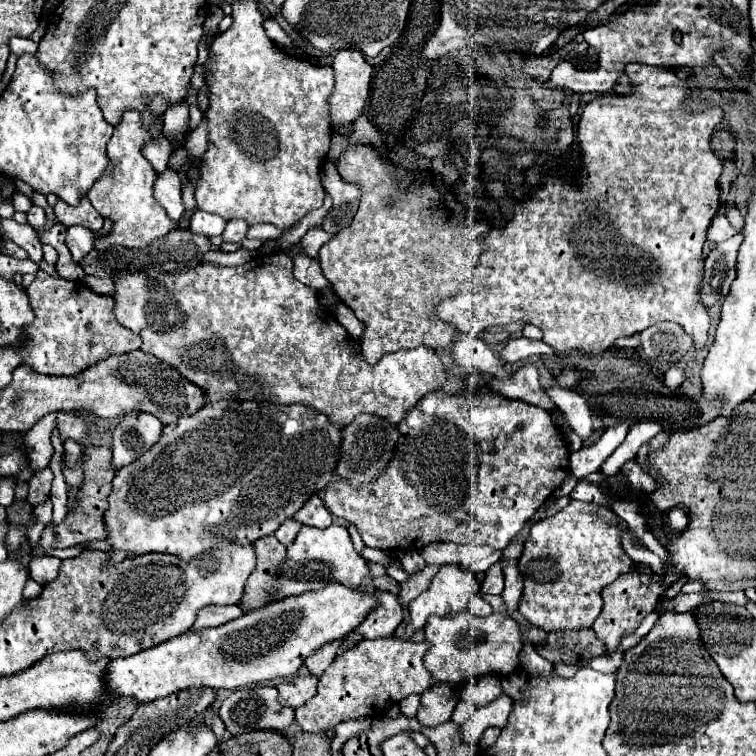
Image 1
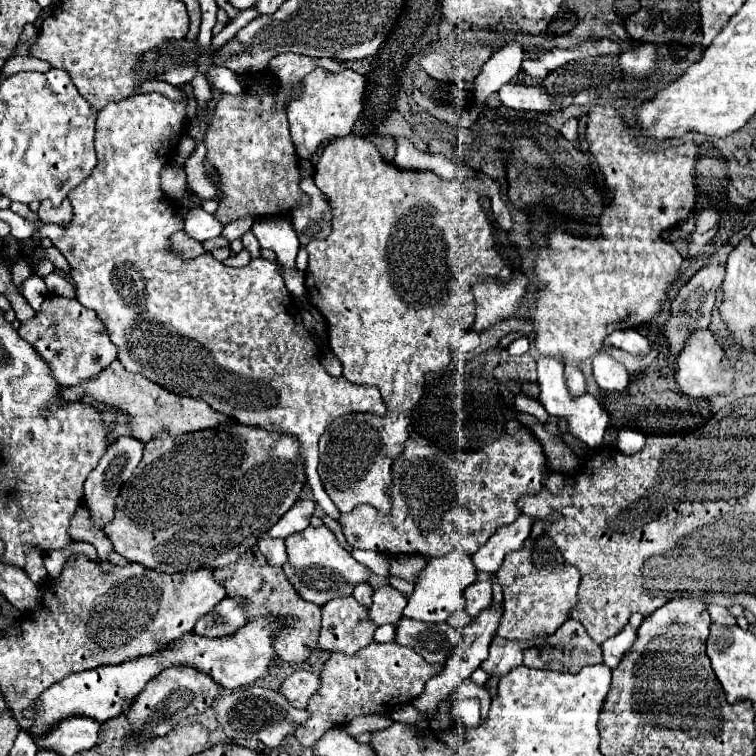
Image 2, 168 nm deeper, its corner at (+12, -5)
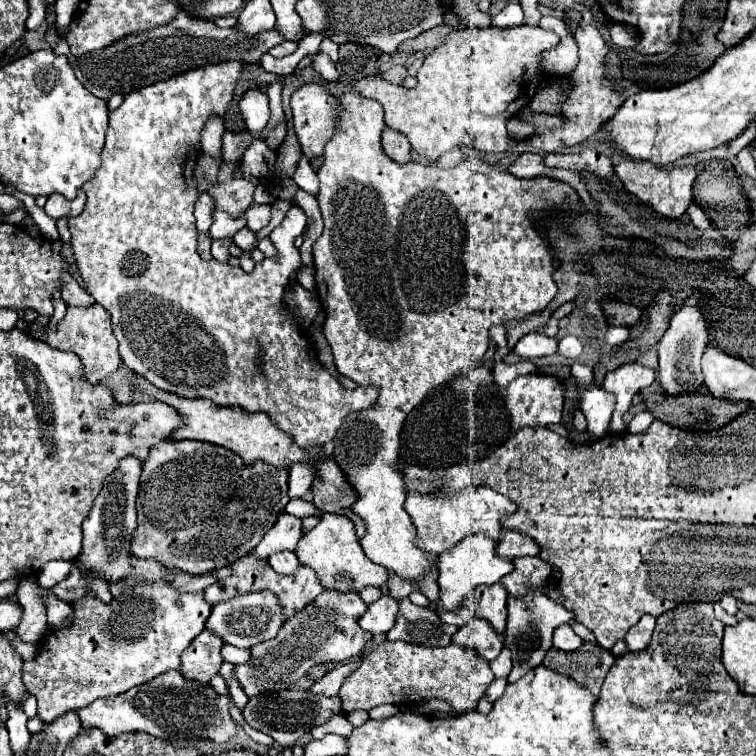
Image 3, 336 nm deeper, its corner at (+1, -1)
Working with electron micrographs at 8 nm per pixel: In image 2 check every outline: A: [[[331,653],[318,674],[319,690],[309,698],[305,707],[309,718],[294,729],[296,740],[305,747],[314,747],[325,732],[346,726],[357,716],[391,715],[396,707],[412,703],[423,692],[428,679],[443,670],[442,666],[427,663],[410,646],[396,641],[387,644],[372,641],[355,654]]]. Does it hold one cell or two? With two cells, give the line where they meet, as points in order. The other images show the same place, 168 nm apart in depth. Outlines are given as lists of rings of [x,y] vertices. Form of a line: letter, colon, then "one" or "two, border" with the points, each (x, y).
A: one

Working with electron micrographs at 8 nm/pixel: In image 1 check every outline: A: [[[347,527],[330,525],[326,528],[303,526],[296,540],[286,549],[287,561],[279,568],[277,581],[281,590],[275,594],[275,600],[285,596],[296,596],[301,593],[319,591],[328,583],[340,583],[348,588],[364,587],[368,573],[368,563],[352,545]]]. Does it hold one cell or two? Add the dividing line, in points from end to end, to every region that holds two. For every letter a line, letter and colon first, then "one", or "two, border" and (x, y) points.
A: one

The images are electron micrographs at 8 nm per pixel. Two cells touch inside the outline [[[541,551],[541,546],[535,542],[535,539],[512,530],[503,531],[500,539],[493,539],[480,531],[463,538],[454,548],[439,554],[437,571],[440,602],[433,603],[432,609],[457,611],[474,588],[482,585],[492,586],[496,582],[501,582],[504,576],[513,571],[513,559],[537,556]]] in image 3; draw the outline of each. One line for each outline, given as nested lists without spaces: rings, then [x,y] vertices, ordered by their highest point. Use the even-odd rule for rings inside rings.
[[[506,530],[498,539],[497,553],[509,560],[522,556],[537,556],[541,551],[541,546],[535,539],[520,532]]]
[[[479,531],[460,540],[454,548],[439,554],[437,571],[440,602],[433,603],[432,609],[457,611],[474,588],[482,585],[492,586],[496,582],[501,582],[504,576],[513,571],[513,560],[502,558],[497,553],[497,546],[498,539],[493,539],[488,534]]]

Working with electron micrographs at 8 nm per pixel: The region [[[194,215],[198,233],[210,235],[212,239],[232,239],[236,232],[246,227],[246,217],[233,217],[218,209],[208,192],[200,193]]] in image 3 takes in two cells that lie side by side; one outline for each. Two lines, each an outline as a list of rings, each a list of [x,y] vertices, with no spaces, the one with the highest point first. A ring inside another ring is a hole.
[[[208,192],[200,193],[194,208],[198,233],[210,235],[212,213],[216,210],[216,202]]]
[[[216,208],[215,212],[212,213],[210,226],[212,239],[232,239],[236,232],[246,227],[246,217],[233,217],[232,214]]]

